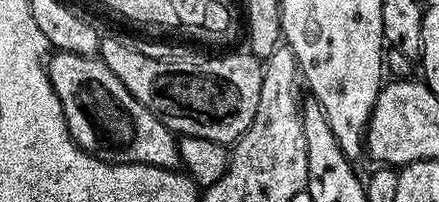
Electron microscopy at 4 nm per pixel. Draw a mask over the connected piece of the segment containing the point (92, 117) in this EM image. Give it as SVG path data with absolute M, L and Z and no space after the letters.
M53 51L47 57L46 67L54 94L62 102L68 133L82 151L107 164L145 164L169 170L180 164L177 133L142 106L99 58Z

